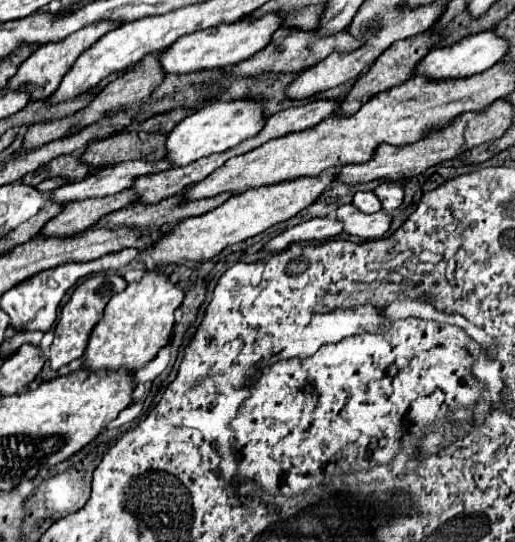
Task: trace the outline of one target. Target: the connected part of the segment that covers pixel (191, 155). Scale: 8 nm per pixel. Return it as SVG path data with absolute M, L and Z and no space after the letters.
M235 99L235 101L215 101L201 107L199 111L185 117L167 139L167 159L175 161L175 167L185 167L201 157L223 153L237 143L255 137L265 125L265 107L253 99Z

